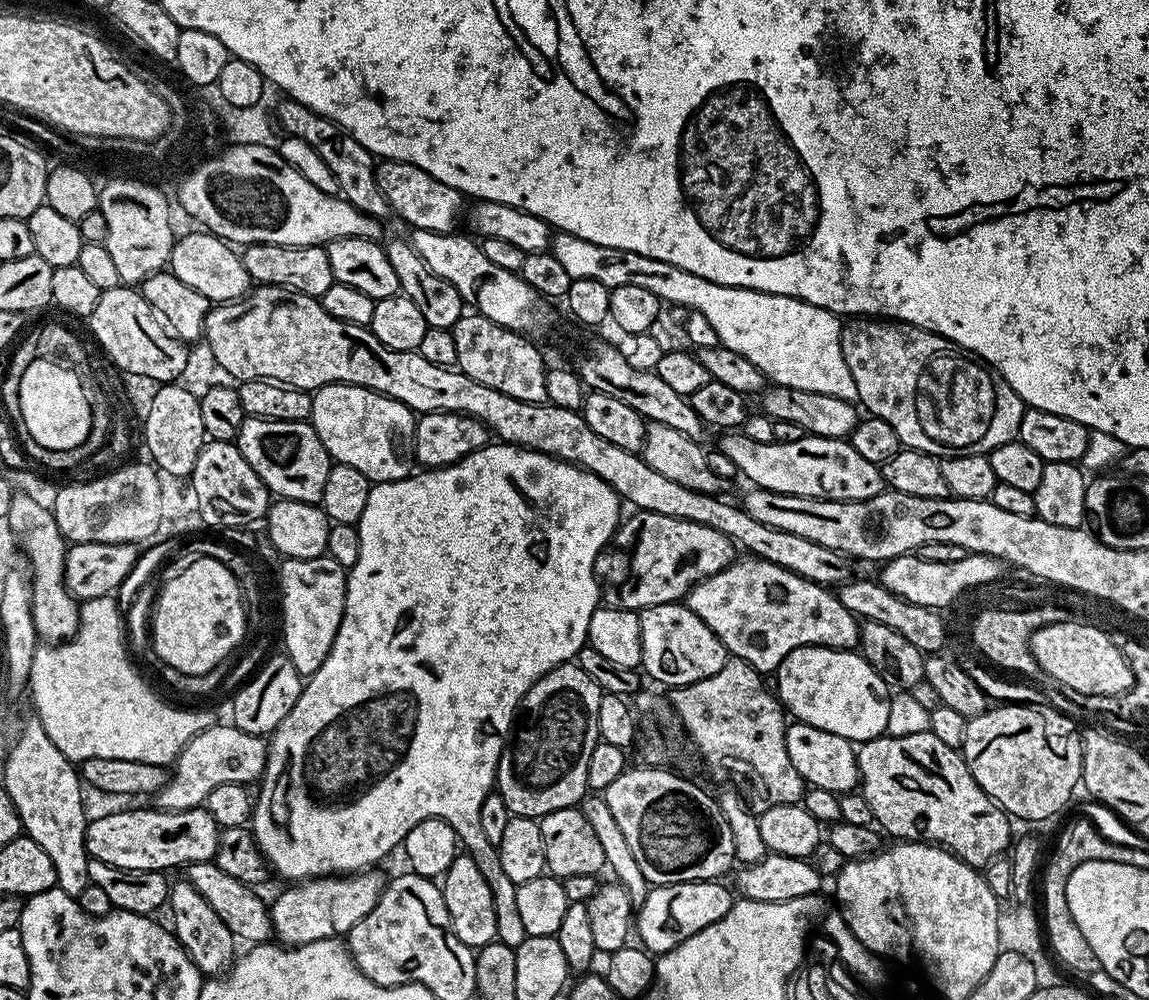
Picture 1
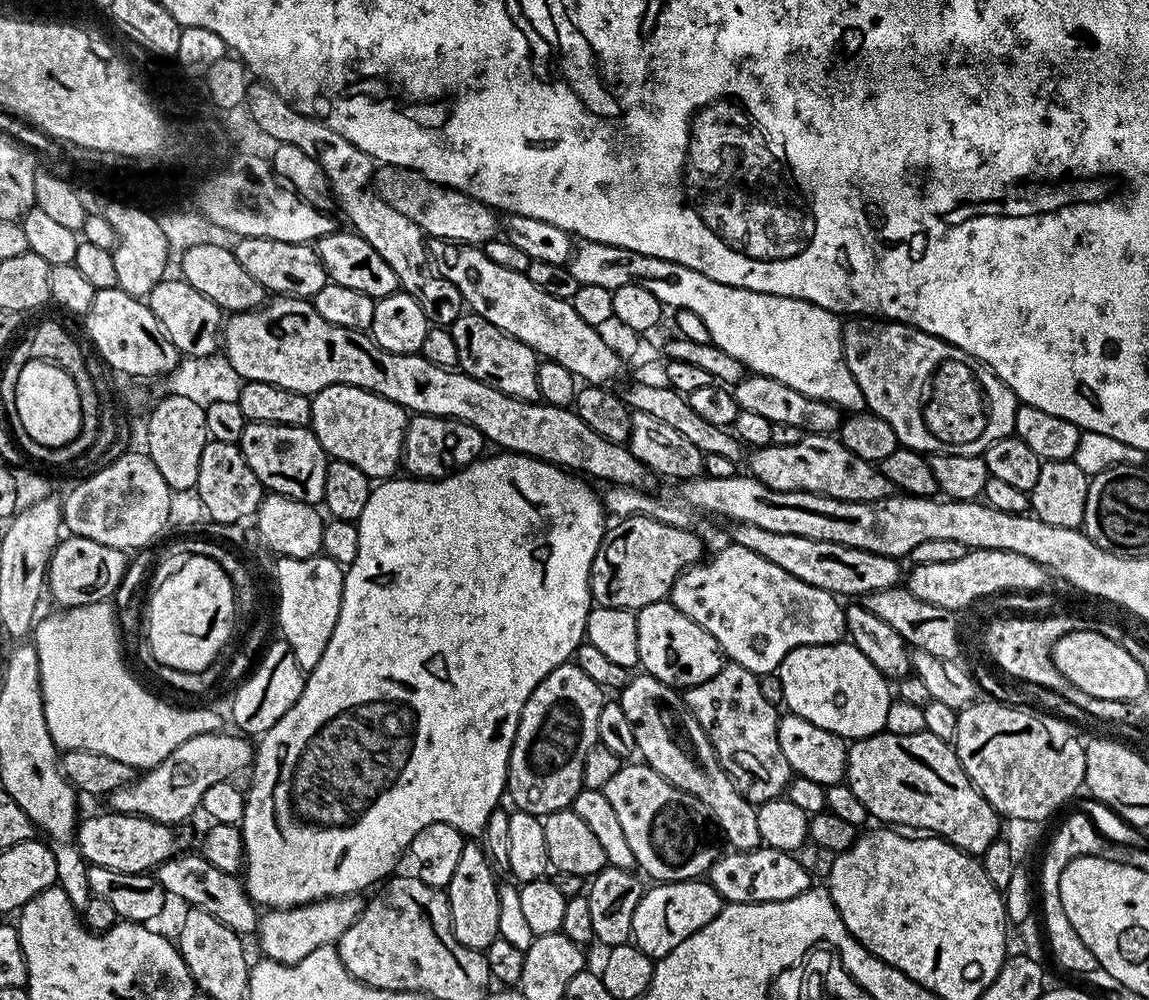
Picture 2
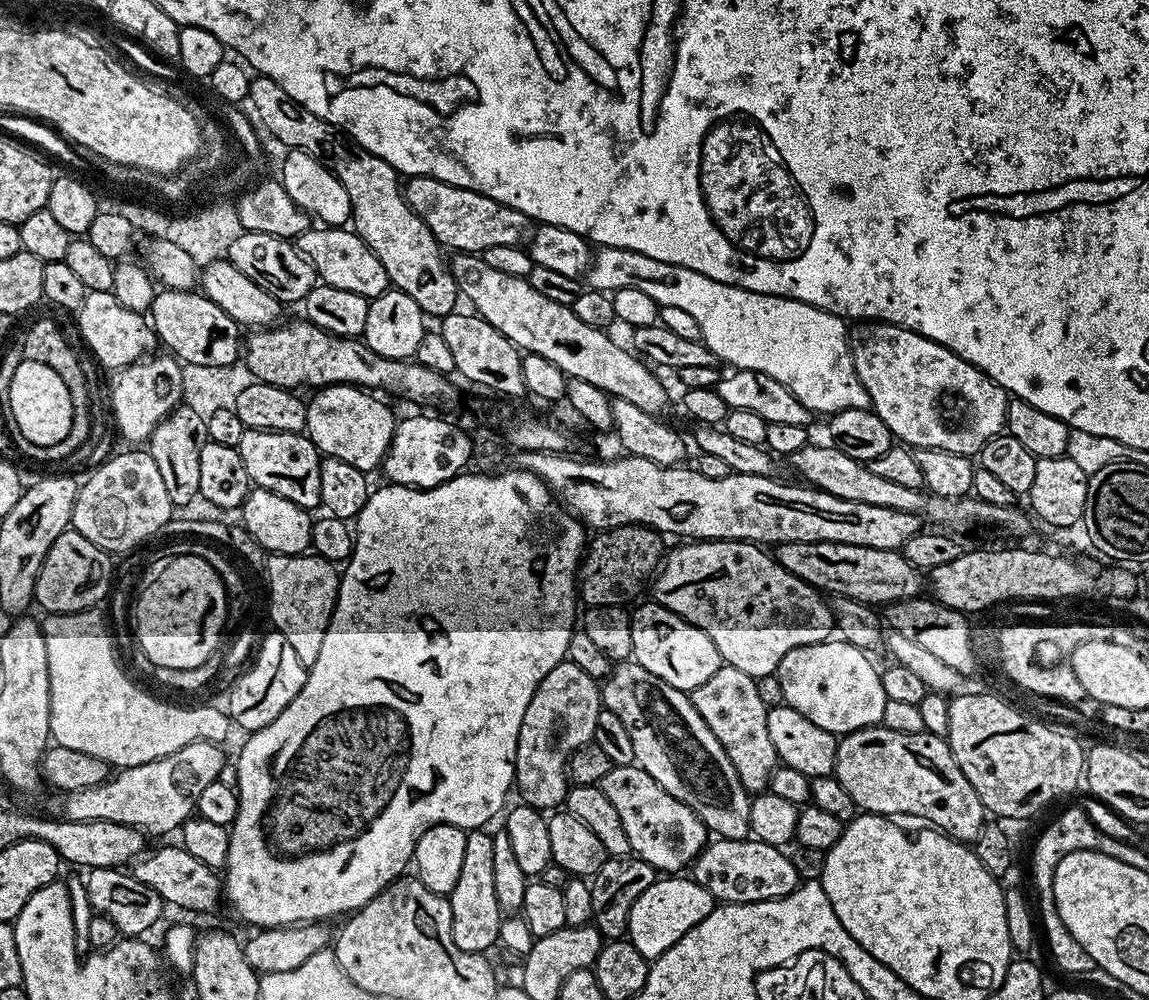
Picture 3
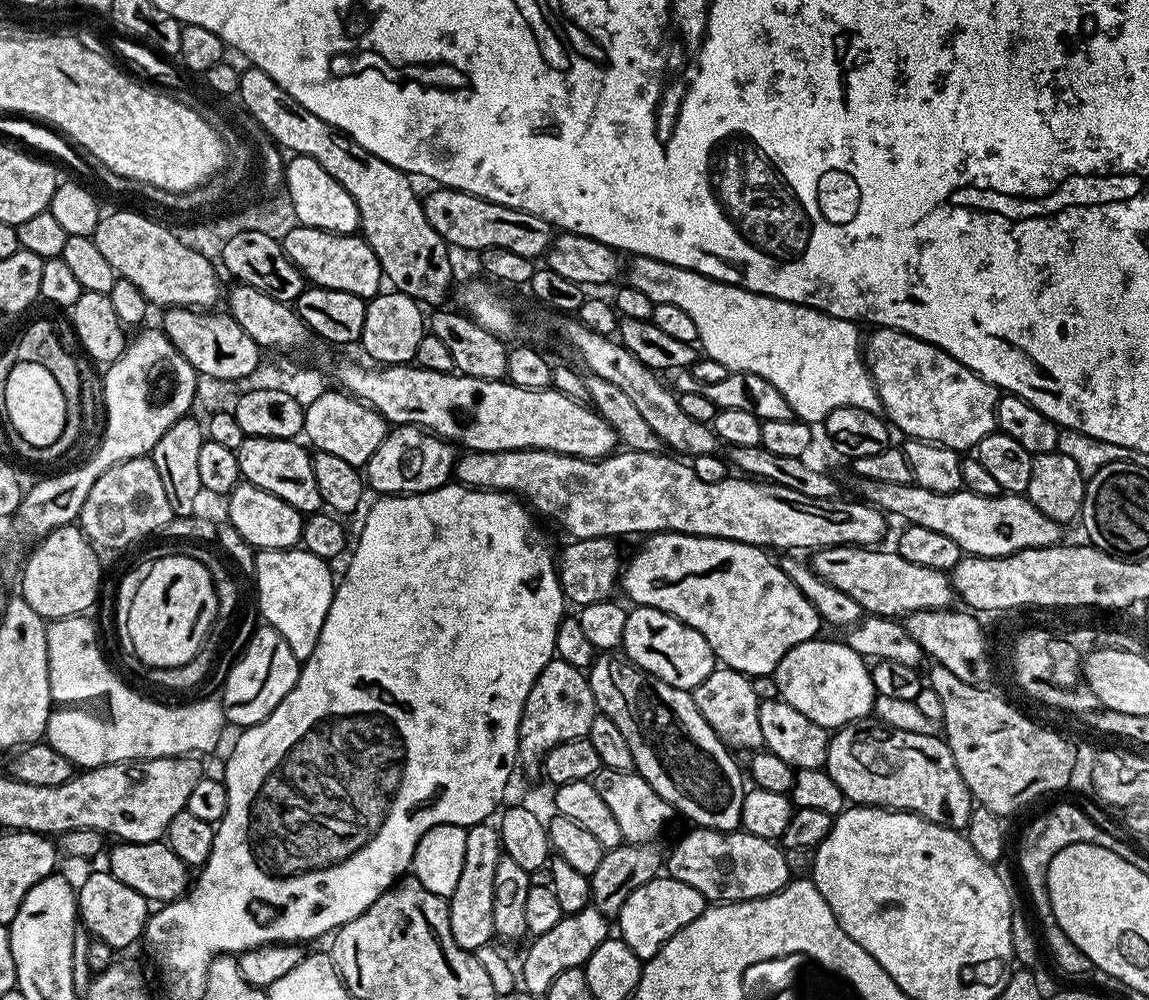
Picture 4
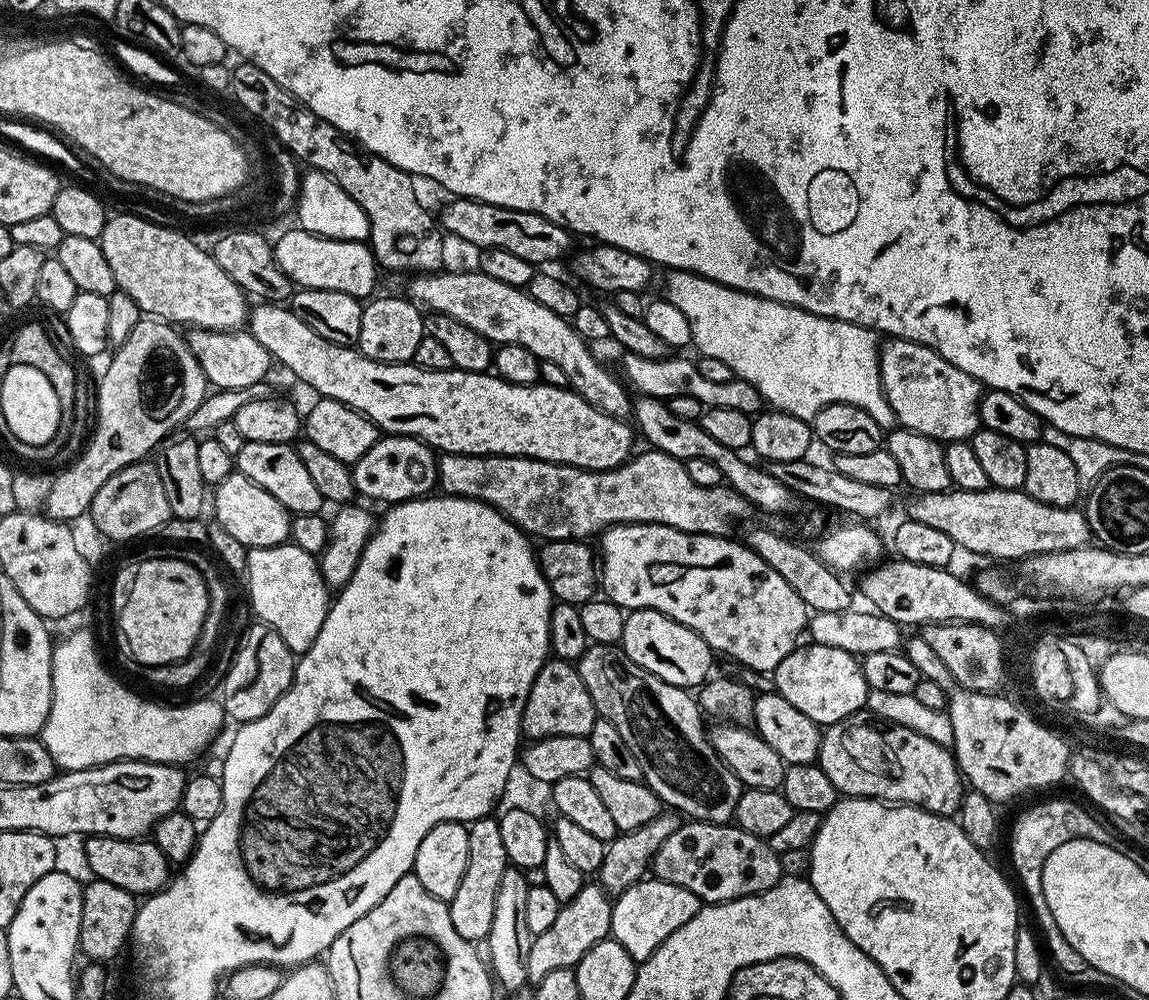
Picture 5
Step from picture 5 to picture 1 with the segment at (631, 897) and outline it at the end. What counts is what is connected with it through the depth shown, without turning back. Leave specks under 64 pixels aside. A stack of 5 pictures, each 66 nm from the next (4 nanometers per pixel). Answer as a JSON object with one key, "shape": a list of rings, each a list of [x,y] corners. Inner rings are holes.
{"shape":[[[714,880],[649,887],[648,896],[640,903],[634,916],[634,932],[637,937],[640,935],[639,943],[653,954],[663,954],[698,934],[698,930],[717,924],[734,903],[733,889],[729,885],[728,888],[724,882]]]}

